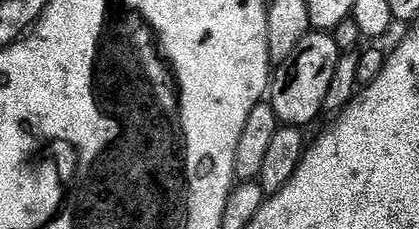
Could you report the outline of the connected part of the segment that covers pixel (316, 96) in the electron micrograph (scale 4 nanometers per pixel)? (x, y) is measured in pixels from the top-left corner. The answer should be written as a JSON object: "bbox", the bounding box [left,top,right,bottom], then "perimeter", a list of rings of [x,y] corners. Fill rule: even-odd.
{"bbox":[270,30,342,126],"perimeter":[[[309,30],[306,38],[294,46],[294,51],[285,60],[279,61],[270,80],[270,103],[277,121],[284,126],[303,126],[316,115],[324,112],[323,102],[330,82],[334,79],[342,49],[336,45],[335,35],[319,30]]]}

